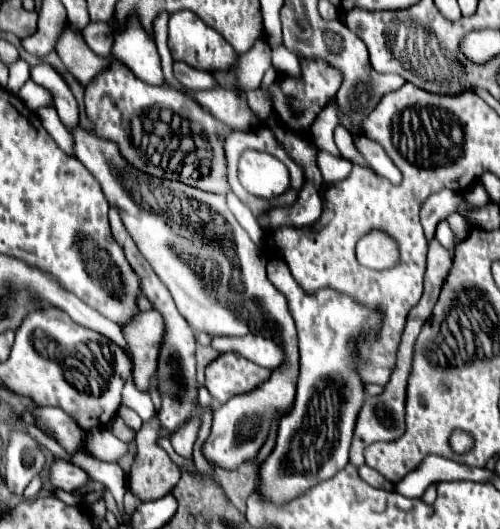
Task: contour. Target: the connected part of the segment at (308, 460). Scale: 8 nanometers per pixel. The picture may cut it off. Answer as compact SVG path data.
M271 259L267 263L267 277L287 297L297 325L299 379L293 411L279 421L275 449L259 467L255 491L263 501L285 505L315 487L317 481L331 479L349 463L353 427L365 397L363 381L353 369L357 361L353 341L365 331L377 331L381 313L333 289L319 289L311 295L303 293L283 259Z

